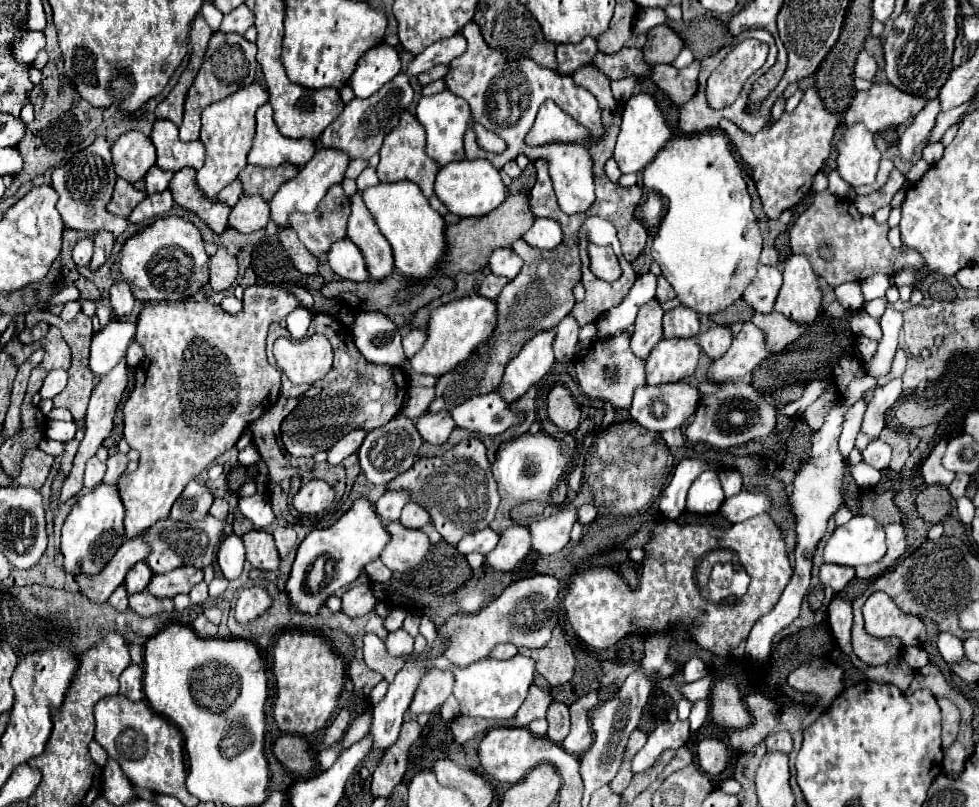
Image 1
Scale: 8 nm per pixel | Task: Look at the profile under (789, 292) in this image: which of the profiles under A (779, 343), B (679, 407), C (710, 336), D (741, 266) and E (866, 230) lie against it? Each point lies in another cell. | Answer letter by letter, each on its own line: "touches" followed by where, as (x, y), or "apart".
A: touches (790, 319)
B: apart
C: apart
D: apart
E: touches (808, 261)

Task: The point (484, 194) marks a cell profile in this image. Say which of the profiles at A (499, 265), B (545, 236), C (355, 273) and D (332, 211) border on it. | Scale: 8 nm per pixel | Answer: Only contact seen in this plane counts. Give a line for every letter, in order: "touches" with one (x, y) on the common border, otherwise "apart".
A: apart
B: apart
C: apart
D: apart

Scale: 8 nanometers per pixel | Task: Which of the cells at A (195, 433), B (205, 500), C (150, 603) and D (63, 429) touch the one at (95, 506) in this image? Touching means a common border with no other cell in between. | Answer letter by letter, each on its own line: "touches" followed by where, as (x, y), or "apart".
A: touches (124, 510)
B: apart
C: apart
D: apart

